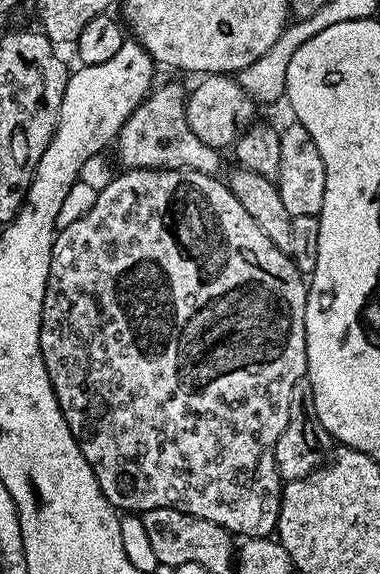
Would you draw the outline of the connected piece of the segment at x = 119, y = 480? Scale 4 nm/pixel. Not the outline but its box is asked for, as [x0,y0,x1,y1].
[40,168,308,538]

